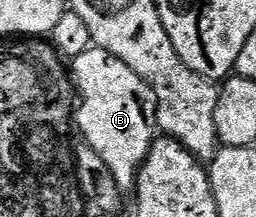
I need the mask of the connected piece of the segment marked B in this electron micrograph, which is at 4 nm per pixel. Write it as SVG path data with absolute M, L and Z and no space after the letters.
M91 46L84 53L71 61L70 72L74 77L74 88L78 93L78 107L74 112L74 120L78 125L78 132L81 132L83 143L89 144L110 166L110 174L114 174L114 182L122 190L128 190L136 183L136 175L148 157L148 151L152 149L153 140L157 139L158 129L156 126L156 95L154 90L126 62L114 58L106 50Z

